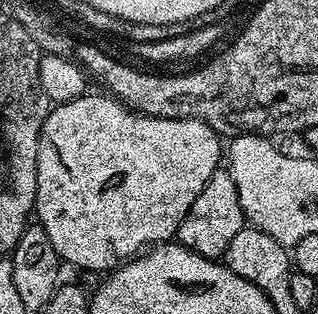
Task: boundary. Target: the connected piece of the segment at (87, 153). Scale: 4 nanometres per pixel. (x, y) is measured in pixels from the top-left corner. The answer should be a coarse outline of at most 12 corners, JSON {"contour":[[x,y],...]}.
{"contour":[[49,111],[35,219],[107,274],[171,241],[222,164],[204,120]]}

